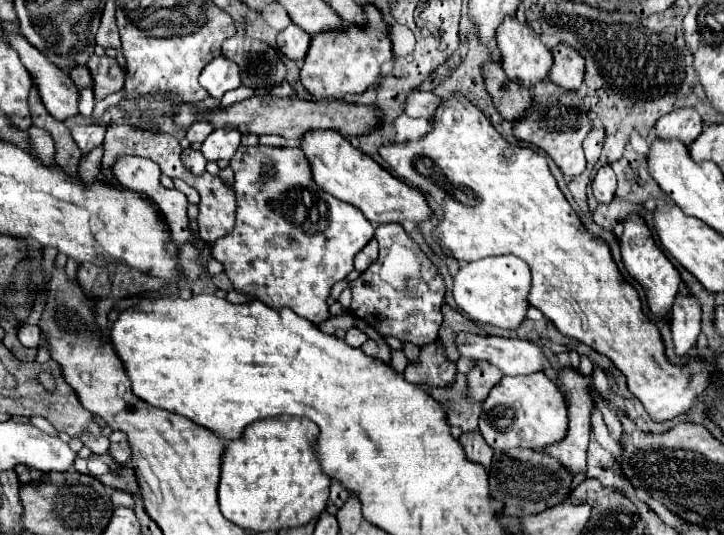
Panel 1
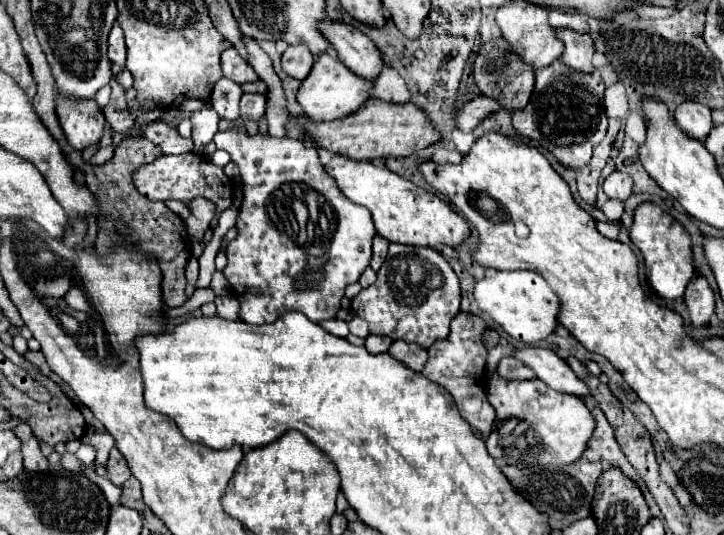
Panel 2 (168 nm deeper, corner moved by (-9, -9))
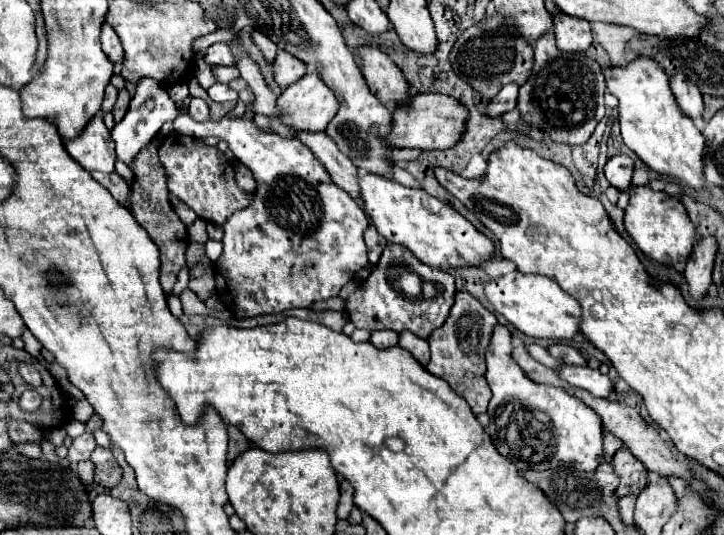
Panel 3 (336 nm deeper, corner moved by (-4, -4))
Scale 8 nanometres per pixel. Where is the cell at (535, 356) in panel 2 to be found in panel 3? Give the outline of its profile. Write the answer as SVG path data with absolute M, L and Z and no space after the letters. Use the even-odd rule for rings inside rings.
M561 365L555 369L559 379L567 381L571 387L585 389L593 393L595 397L609 397L613 393L613 383L607 375L601 375L599 371L591 367L573 367L573 365Z

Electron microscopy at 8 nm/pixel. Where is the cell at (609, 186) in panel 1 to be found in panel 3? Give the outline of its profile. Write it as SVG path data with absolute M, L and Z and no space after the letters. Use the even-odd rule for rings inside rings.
M625 155L611 157L605 165L607 181L619 191L631 187L631 175L633 175L633 159L629 159Z

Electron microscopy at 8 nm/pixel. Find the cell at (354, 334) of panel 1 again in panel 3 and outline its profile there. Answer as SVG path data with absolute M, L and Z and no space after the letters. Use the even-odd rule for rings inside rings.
M373 331L371 333L371 343L379 349L385 349L385 347L393 347L397 343L397 333L395 331Z

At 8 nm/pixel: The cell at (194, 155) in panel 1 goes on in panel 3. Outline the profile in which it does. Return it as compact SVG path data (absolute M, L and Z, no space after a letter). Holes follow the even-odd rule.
M191 99L189 107L187 107L187 113L189 113L189 117L191 117L193 121L197 121L197 123L205 123L205 121L211 119L211 117L209 117L209 105L207 105L203 99Z

